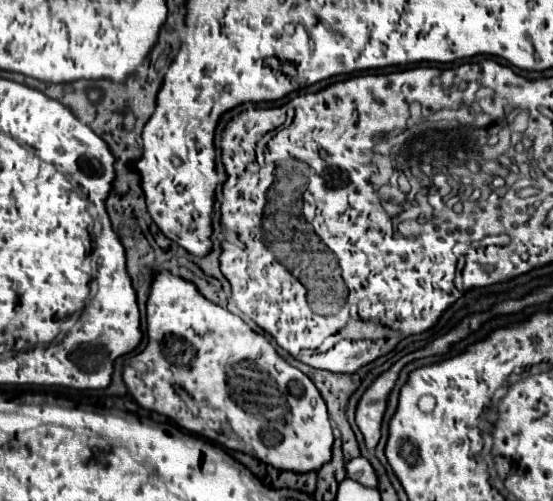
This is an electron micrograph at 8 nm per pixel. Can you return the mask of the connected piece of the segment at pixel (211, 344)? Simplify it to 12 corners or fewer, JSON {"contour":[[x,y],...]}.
{"contour":[[154,272],[142,408],[278,470],[332,458],[314,382]]}

